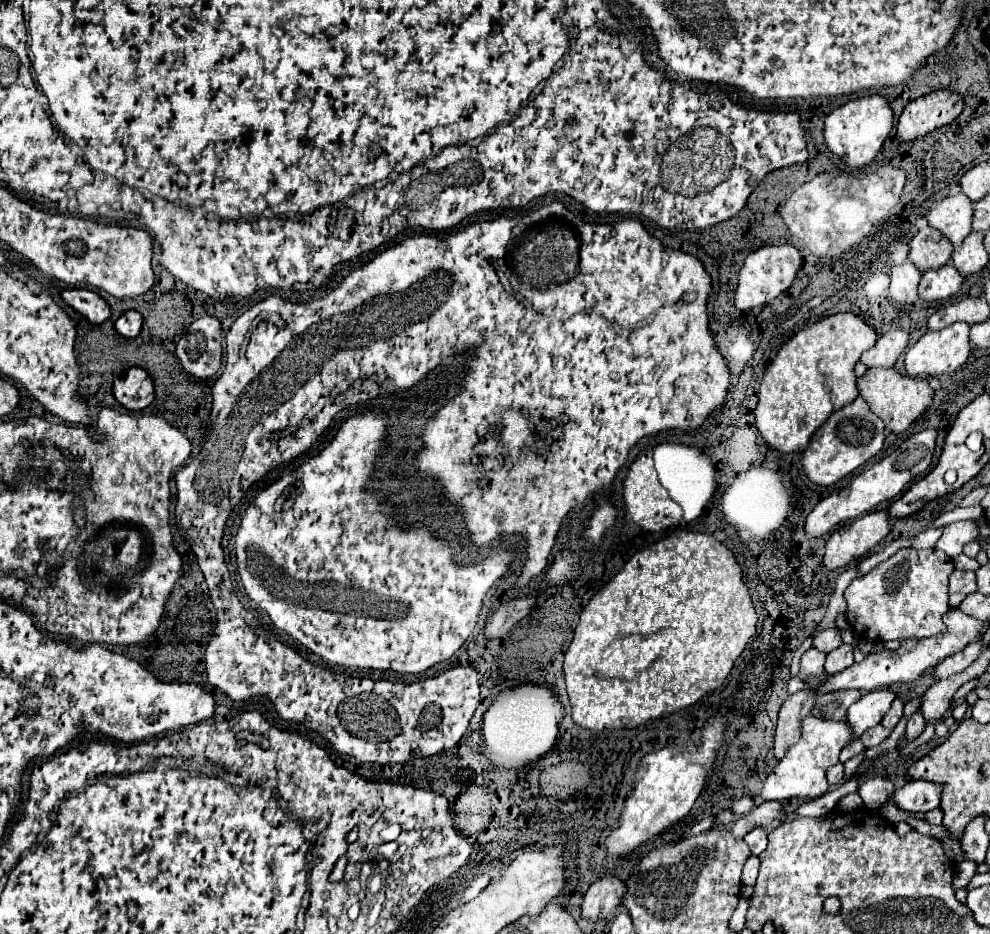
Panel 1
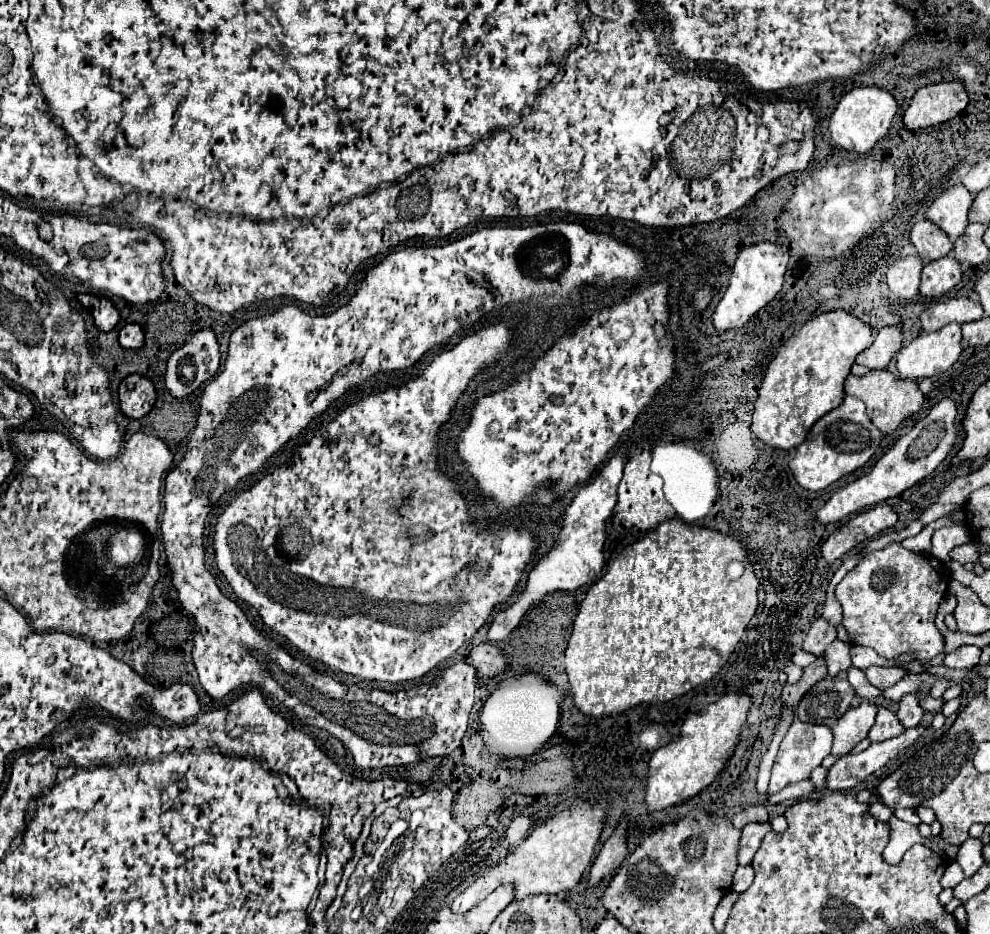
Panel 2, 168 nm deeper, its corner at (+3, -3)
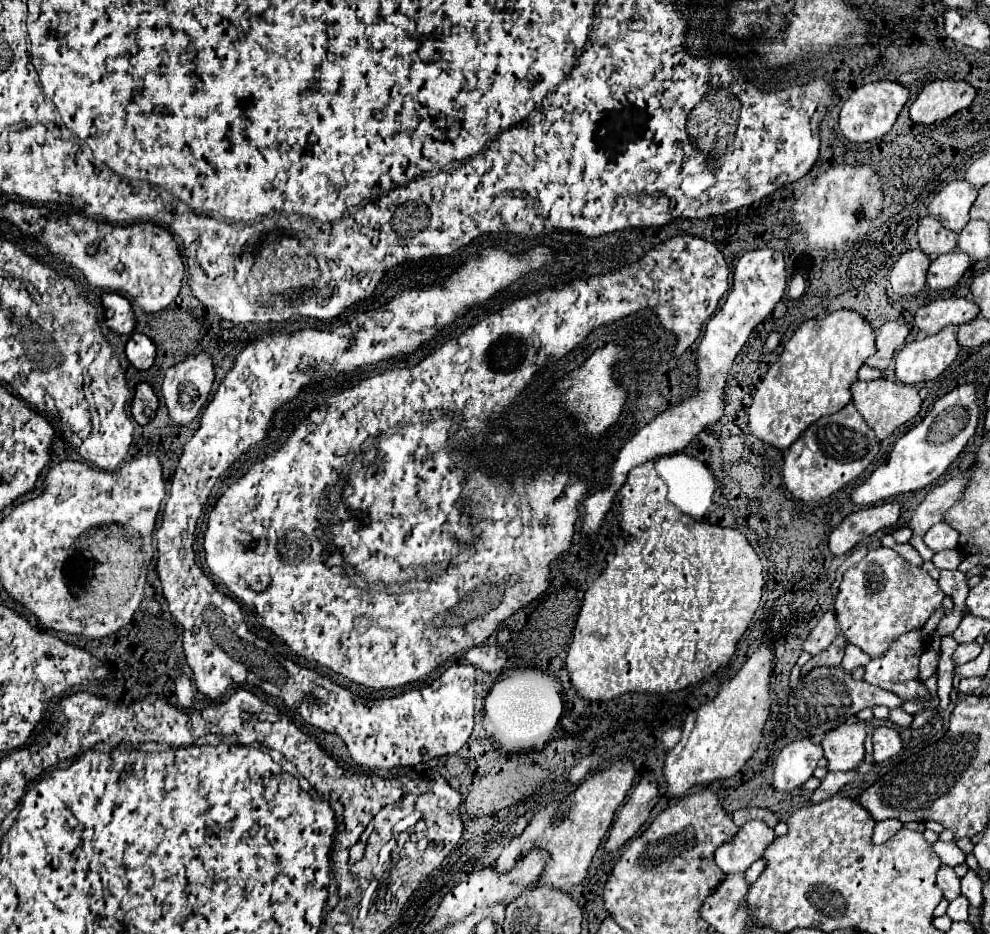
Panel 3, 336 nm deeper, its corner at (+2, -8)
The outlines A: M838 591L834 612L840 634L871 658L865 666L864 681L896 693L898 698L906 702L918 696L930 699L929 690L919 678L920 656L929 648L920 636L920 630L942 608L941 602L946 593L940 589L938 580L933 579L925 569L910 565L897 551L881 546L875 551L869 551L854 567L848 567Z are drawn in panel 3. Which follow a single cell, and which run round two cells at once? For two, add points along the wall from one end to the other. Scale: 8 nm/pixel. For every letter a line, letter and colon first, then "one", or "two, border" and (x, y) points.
A: two, border (919, 630), (912, 630), (901, 635), (880, 657), (871, 659)

